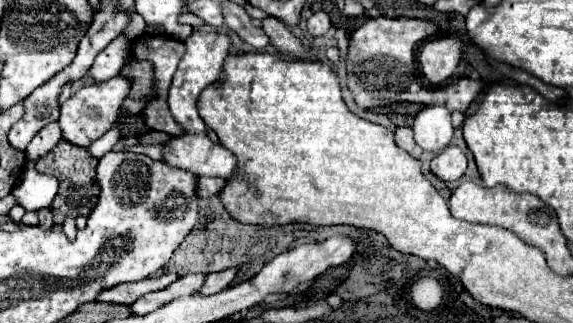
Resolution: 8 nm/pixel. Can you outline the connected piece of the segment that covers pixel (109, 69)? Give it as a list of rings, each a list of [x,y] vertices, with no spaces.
[[[118,36],[114,38],[94,60],[92,68],[90,68],[90,76],[94,82],[104,82],[114,78],[122,64],[130,58],[130,44],[126,40],[126,36]]]

